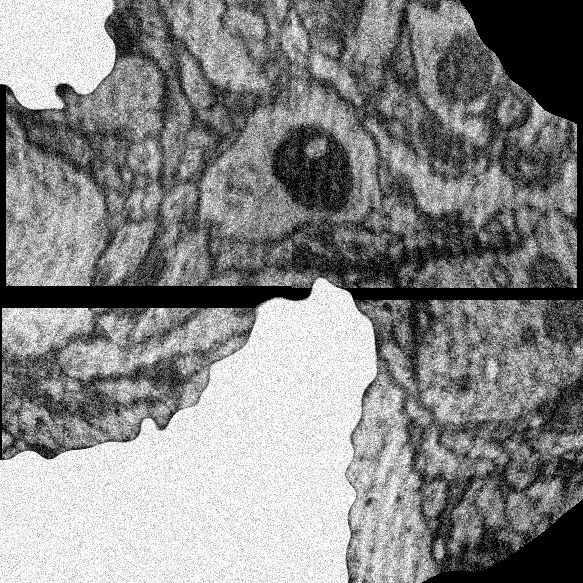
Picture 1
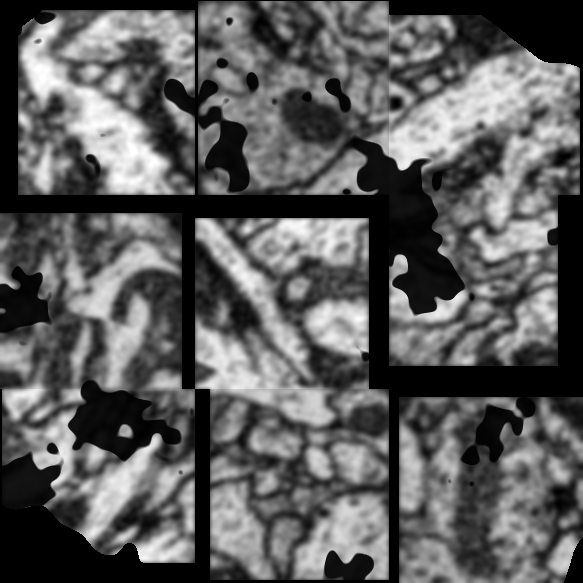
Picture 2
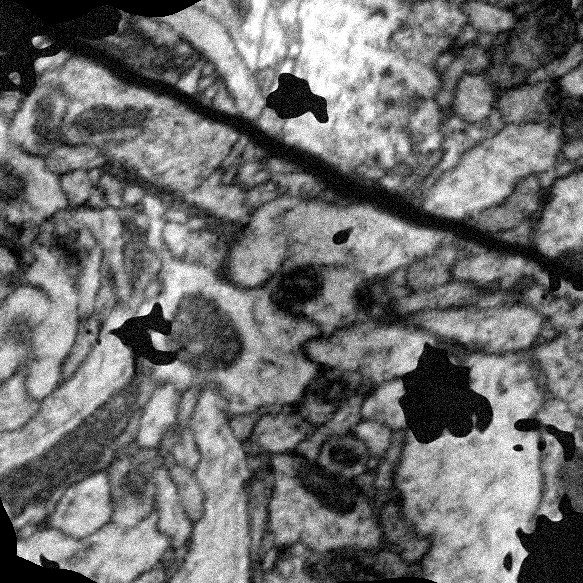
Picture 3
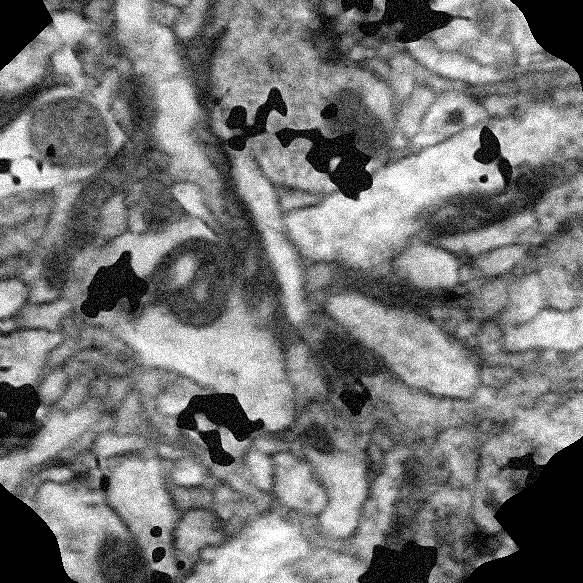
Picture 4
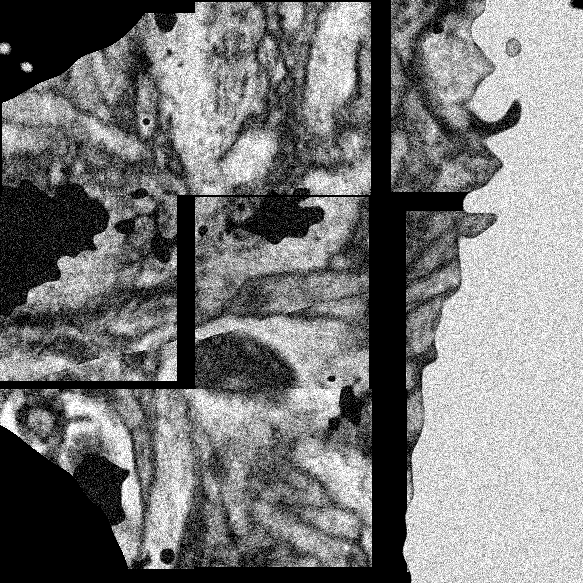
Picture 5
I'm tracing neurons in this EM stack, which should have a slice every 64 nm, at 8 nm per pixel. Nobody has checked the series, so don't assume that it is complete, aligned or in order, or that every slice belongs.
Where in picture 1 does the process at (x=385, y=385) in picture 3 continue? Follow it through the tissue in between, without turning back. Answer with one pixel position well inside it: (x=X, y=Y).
(x=121, y=256)

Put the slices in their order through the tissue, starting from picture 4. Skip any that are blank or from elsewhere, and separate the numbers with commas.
4, 2, 1, 5, 3

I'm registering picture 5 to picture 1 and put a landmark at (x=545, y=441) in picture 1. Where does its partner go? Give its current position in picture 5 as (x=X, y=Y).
(x=60, y=145)

